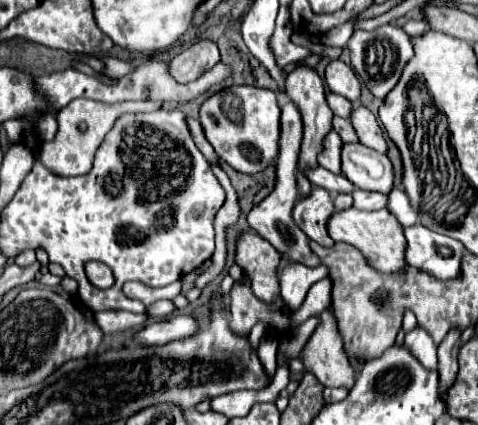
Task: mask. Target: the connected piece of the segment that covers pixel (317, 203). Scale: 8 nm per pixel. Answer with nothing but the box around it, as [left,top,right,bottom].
[293,188,335,246]

